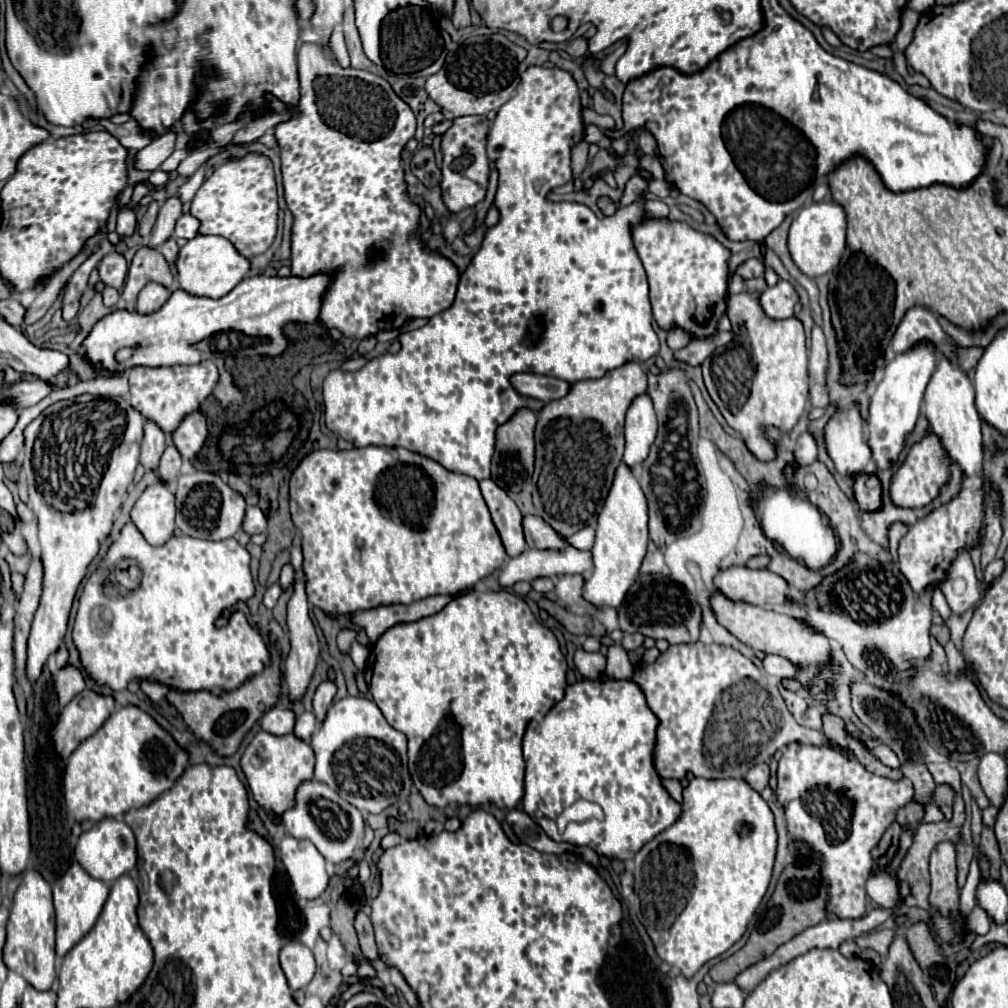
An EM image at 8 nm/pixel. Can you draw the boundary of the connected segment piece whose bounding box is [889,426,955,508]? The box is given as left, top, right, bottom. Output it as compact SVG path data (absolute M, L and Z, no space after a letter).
M927 426L927 434L923 436L923 440L915 442L909 448L905 460L899 464L897 472L891 476L891 486L889 486L891 502L897 508L923 508L931 504L939 496L939 490L949 482L951 464L955 462L953 458L949 458L949 454L945 454L945 448L941 446L941 438L937 438L931 426Z

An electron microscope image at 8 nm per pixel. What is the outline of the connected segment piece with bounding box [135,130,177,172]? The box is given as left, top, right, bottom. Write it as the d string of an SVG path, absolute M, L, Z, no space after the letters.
M169 132L169 134L163 134L159 138L155 138L155 142L151 142L149 146L145 146L143 150L137 152L137 158L135 158L135 166L139 170L157 170L175 150L175 138L177 138L177 132Z

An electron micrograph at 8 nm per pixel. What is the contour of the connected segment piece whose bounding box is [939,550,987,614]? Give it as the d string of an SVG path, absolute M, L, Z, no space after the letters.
M961 550L961 554L957 554L957 558L953 560L953 566L949 566L949 574L945 576L945 582L941 582L939 590L945 594L947 604L951 606L953 614L963 614L971 606L981 602L987 586L983 586L983 588L979 586L969 550Z

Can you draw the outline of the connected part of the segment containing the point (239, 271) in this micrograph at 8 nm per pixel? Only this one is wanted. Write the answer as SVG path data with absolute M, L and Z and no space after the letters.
M197 236L189 240L177 254L175 262L175 278L181 290L193 296L207 296L207 298L221 298L231 292L249 272L251 262L243 258L229 240L221 236Z

